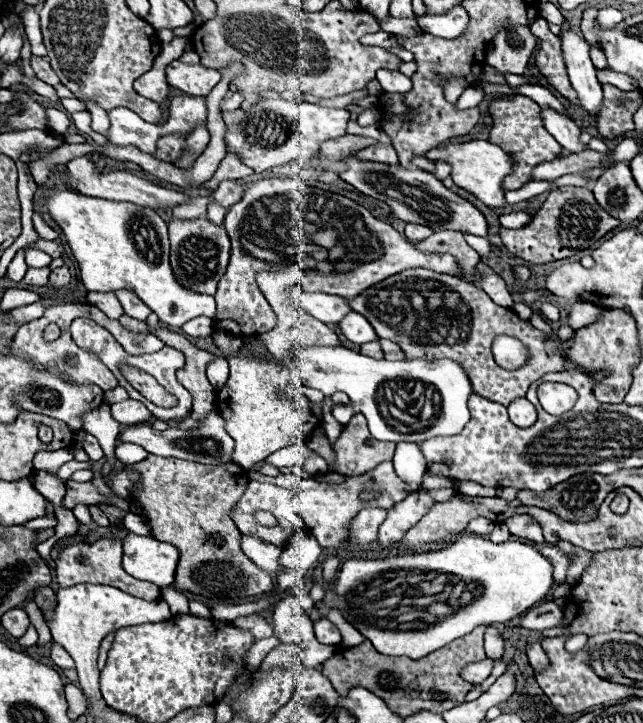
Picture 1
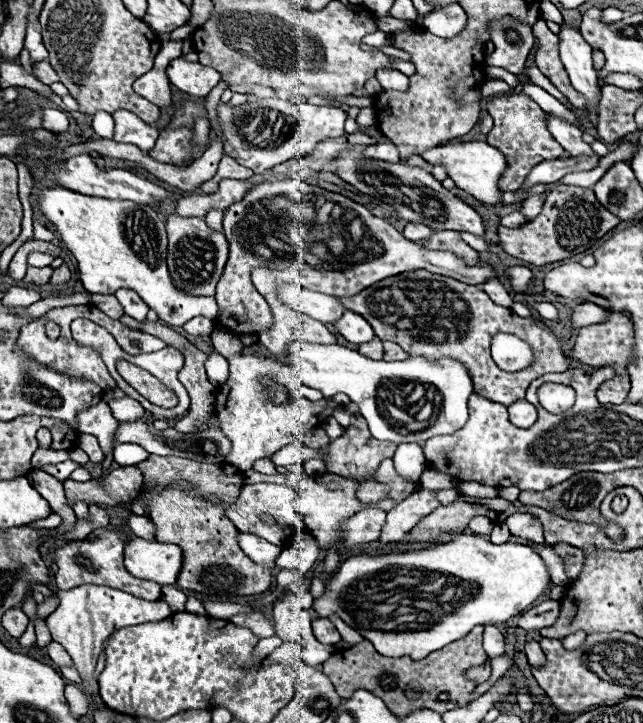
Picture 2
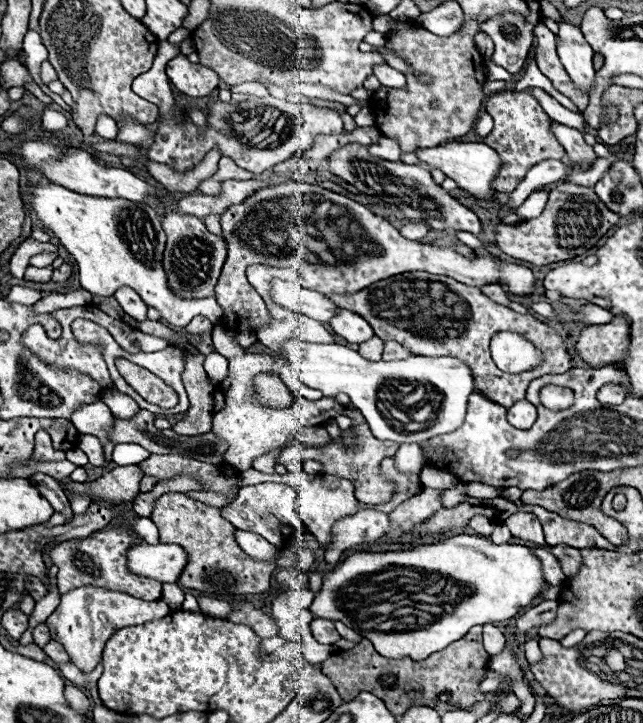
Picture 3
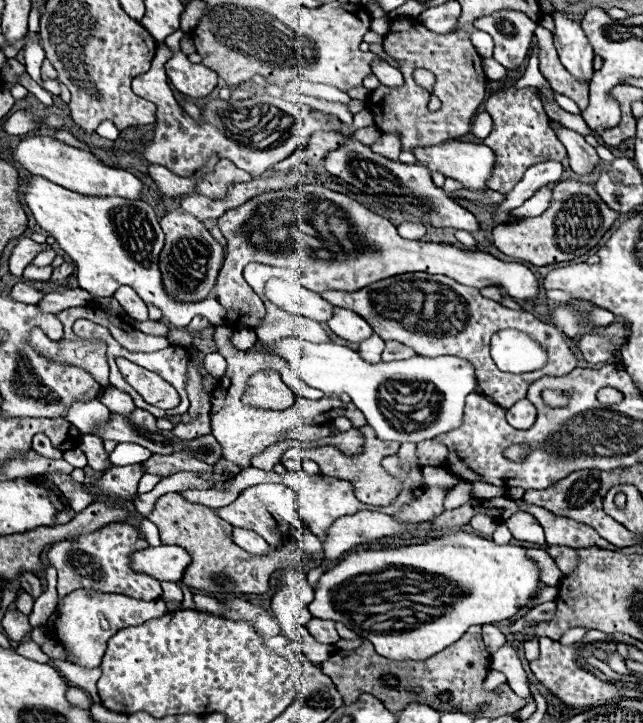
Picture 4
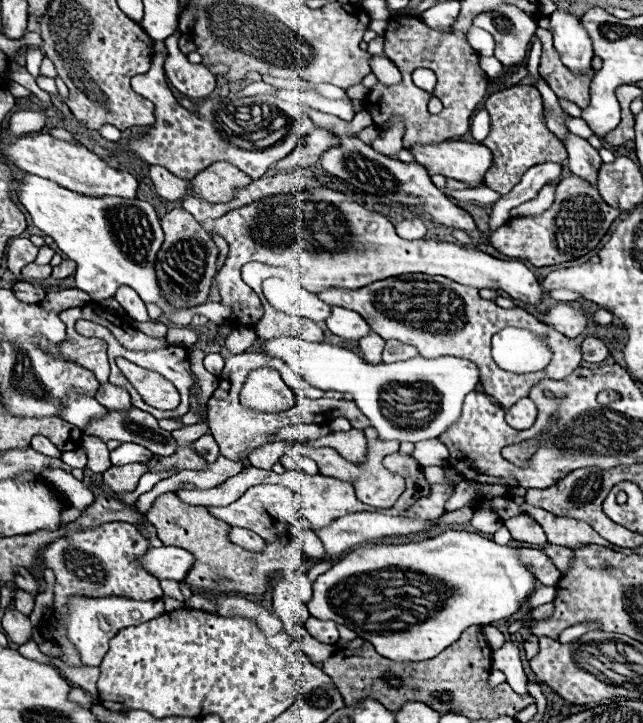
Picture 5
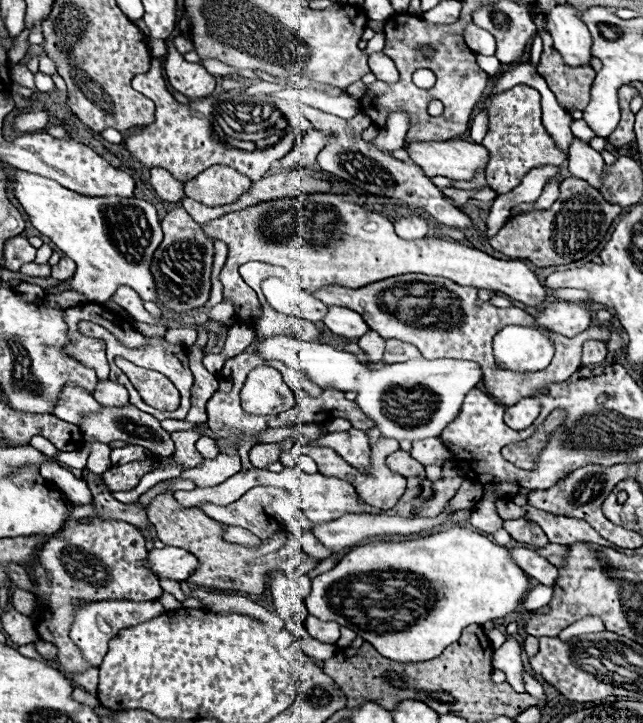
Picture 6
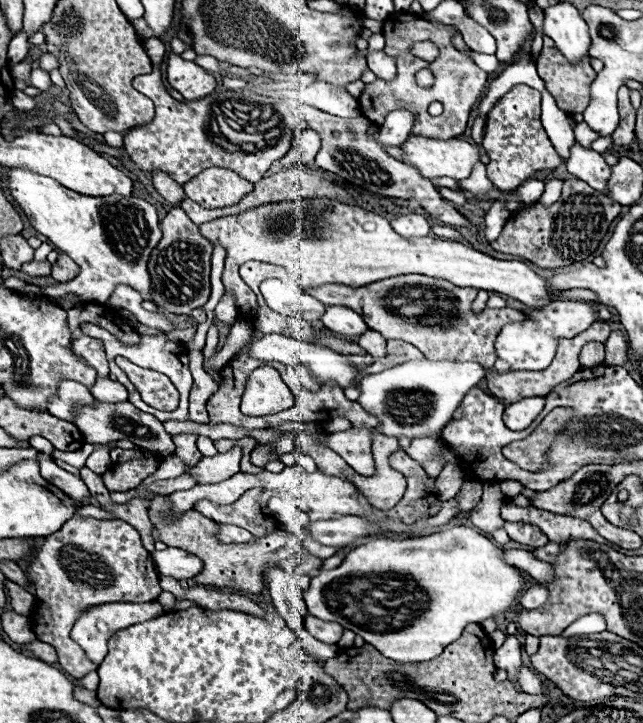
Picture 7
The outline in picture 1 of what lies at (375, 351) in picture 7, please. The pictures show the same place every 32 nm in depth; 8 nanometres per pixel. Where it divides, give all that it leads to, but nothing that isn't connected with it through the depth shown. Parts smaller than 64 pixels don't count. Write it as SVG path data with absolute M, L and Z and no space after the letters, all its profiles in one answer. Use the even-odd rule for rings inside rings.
M372 340L372 342L368 342L368 344L362 344L362 346L360 346L360 354L370 356L370 358L376 358L376 360L382 360L382 358L384 358L384 352L382 352L378 340Z

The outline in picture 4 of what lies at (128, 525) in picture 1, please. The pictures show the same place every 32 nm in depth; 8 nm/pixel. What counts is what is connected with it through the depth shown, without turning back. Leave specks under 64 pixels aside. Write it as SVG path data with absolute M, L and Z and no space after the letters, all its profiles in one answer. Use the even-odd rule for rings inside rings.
M147 518L141 519L137 525L137 530L146 539L150 546L160 546L162 545L158 528L150 522Z

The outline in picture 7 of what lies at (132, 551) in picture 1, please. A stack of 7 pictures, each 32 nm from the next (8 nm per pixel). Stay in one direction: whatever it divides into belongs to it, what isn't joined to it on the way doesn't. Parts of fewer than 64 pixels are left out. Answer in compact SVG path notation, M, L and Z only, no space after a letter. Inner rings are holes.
M180 548L156 550L152 560L160 576L172 576L176 580L190 580L202 572L202 560Z

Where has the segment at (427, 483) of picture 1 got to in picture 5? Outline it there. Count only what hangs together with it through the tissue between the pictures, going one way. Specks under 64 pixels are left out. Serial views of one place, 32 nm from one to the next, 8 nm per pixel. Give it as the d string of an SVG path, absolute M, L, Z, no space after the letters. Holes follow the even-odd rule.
M426 466L424 468L424 476L430 484L436 484L436 482L444 482L444 470L440 466Z

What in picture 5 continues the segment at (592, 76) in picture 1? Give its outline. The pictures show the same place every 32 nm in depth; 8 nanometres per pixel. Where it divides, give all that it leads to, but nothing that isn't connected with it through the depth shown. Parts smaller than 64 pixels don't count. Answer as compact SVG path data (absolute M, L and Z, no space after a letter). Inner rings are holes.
M556 8L550 14L550 32L562 62L574 72L588 70L592 62L592 40L584 24L568 10Z

